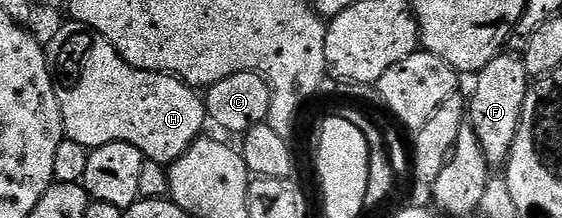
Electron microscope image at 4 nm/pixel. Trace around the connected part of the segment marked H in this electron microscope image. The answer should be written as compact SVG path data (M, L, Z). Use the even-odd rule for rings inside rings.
M72 20L66 23L54 34L45 50L51 67L51 79L55 81L57 102L61 102L66 139L80 143L88 150L105 146L106 143L128 143L138 148L146 159L169 166L204 135L203 127L209 124L207 105L195 88L168 72L150 72L129 66L129 62L125 62L125 58L113 50L112 44L92 27Z

